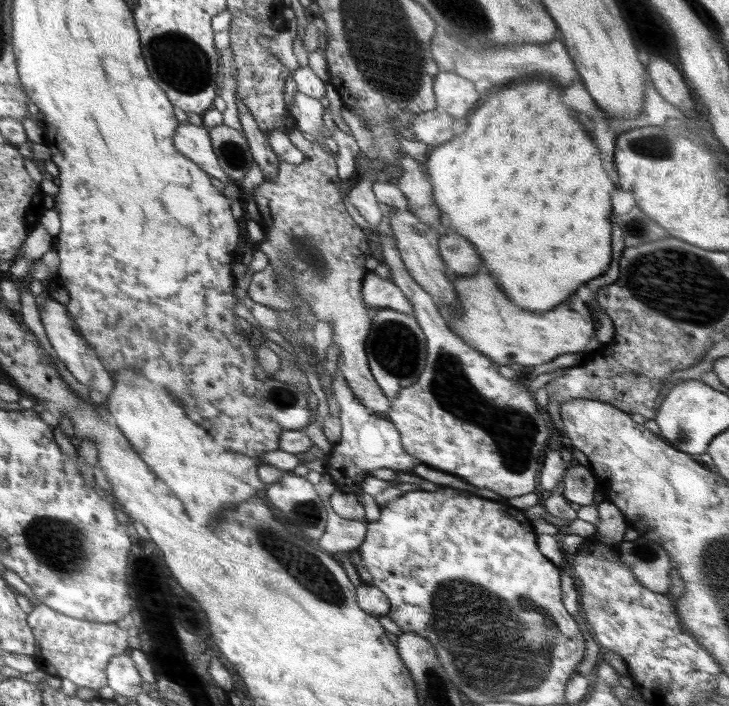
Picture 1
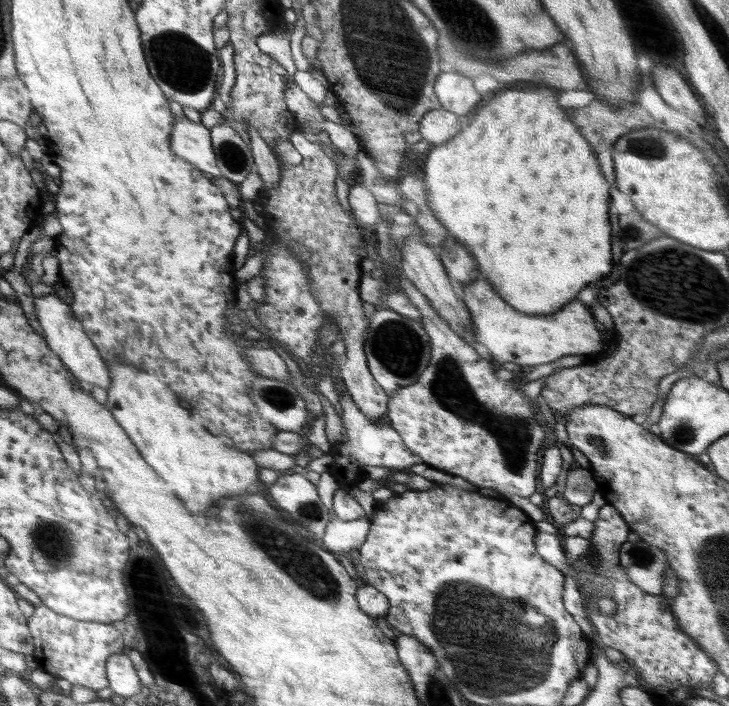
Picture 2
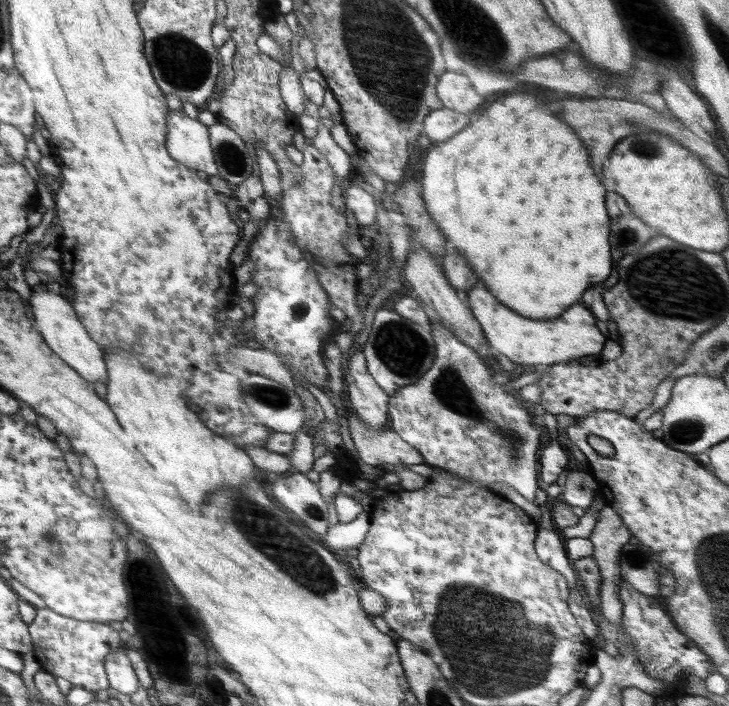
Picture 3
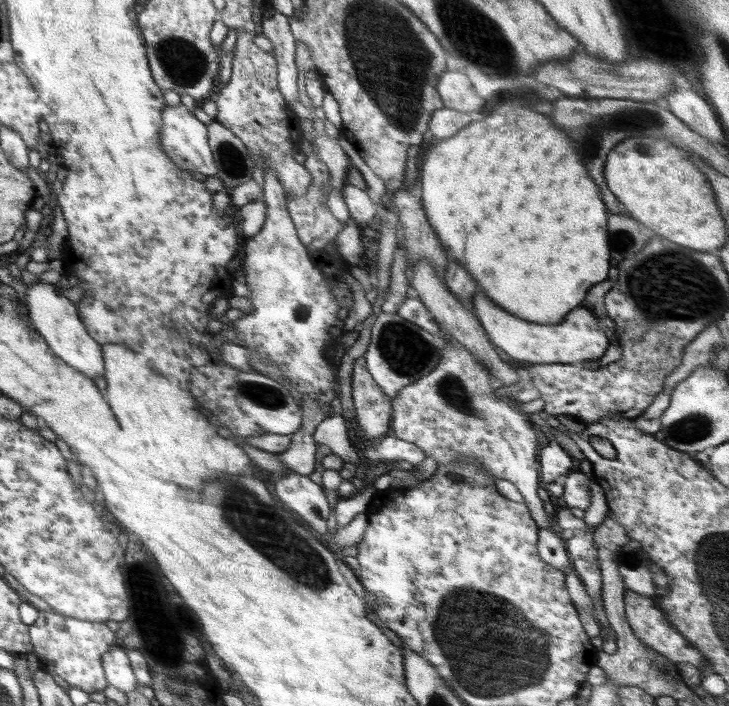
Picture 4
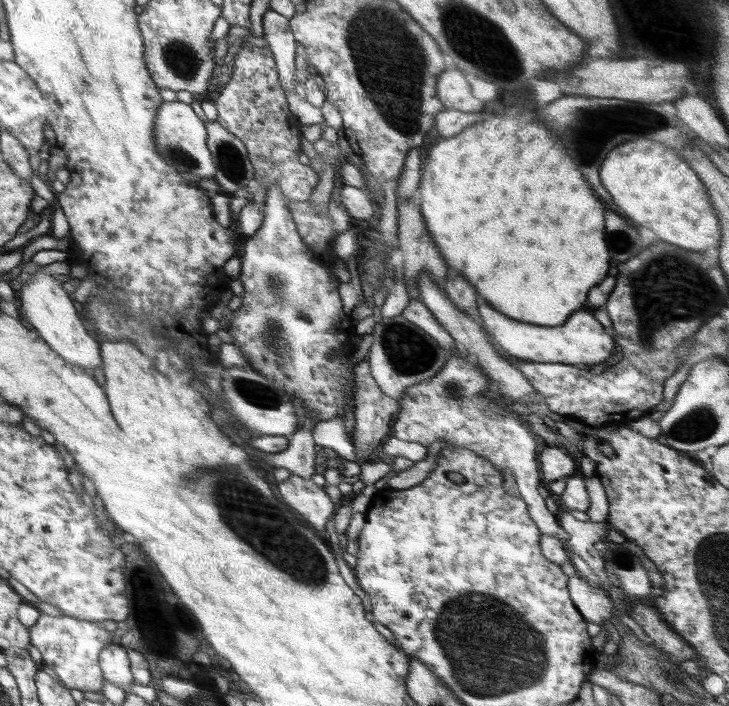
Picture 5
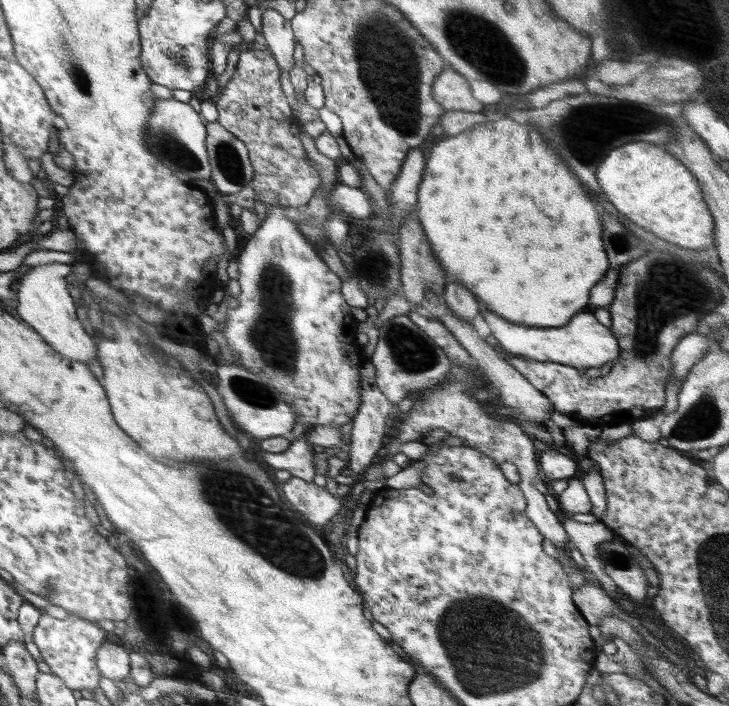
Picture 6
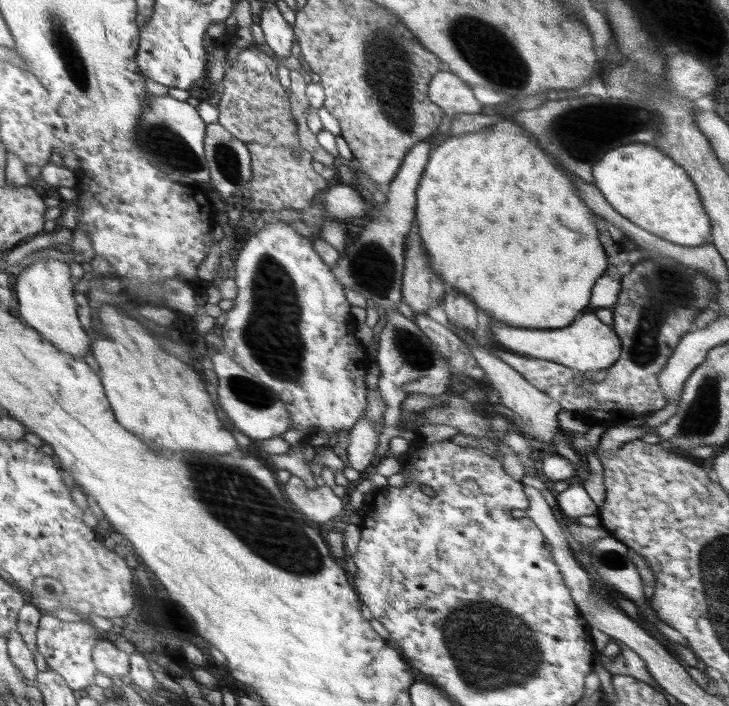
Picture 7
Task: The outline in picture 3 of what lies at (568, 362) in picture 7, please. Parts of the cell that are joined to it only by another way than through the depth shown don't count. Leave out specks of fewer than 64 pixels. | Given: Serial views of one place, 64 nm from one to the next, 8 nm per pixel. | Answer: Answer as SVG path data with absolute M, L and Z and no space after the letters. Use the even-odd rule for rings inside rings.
M475 284L466 292L464 300L473 312L475 320L478 320L486 344L494 355L502 354L516 364L552 365L578 360L582 356L600 356L607 339L596 326L597 319L590 309L586 310L586 306L582 306L581 302L570 306L554 320L530 320L500 303L482 284Z

